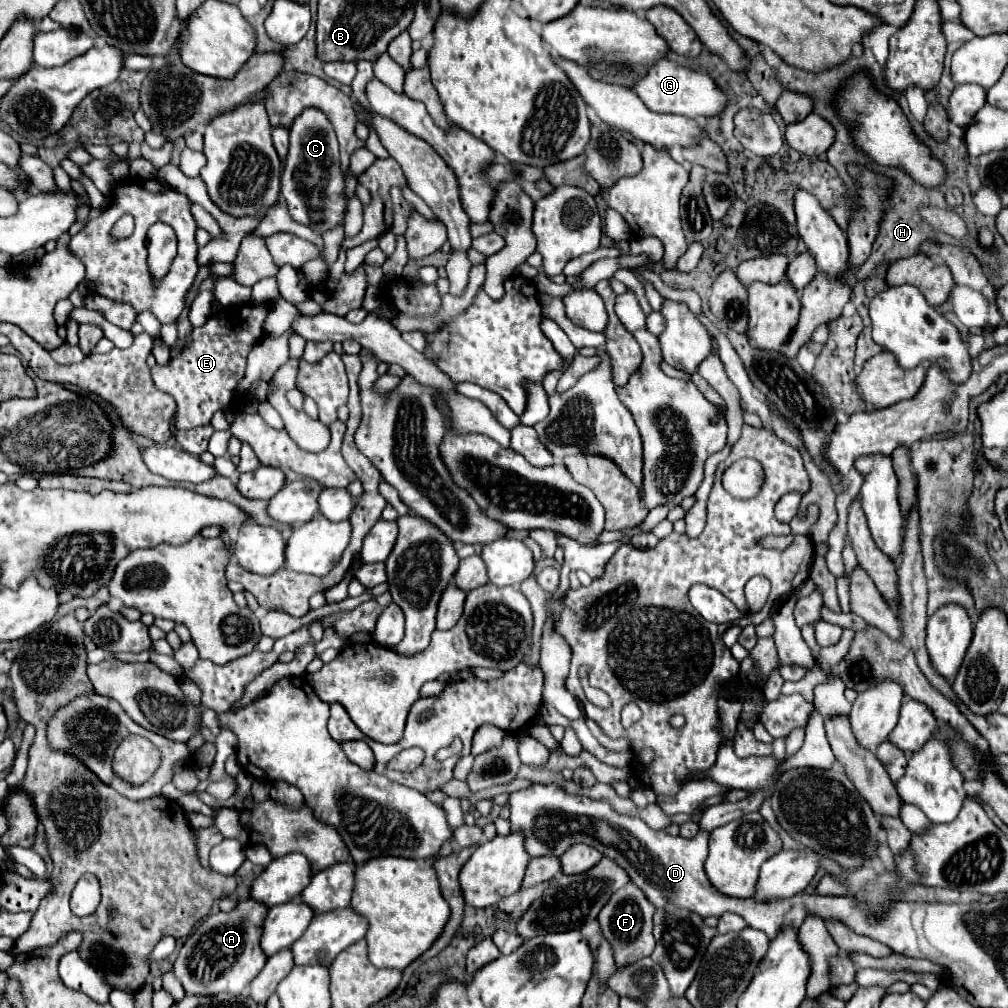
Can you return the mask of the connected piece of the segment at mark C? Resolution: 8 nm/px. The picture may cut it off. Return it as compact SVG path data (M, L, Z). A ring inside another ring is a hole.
M316 107L304 109L290 127L290 149L282 171L282 197L288 203L288 213L298 223L332 223L328 219L342 219L348 207L336 133L328 115ZM308 203L322 205L310 207Z

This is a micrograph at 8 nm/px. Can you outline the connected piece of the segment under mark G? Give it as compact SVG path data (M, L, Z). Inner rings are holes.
M660 59L646 77L636 81L638 97L644 101L644 105L656 113L674 113L674 115L684 115L690 119L696 117L716 117L724 111L728 97L720 87L716 87L714 79L710 79L708 73L700 73L688 67L678 65L676 61L670 59Z

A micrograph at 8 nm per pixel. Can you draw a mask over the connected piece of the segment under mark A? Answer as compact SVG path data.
M252 897L238 901L228 913L218 911L208 915L182 945L174 963L174 975L184 985L186 993L240 995L244 987L262 971L268 959L264 957L264 951L260 951L260 927L264 925L264 915L268 915L268 907Z

